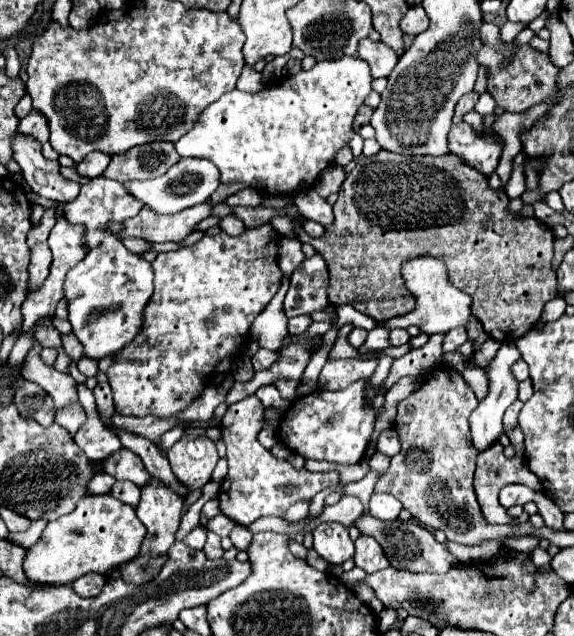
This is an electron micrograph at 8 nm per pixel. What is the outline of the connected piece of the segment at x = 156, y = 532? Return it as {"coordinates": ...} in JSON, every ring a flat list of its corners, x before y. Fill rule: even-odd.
{"coordinates":[[150,479,150,483,142,489,142,497,140,497,140,503,136,507,136,515,142,519,148,533,146,533,146,537,142,541,140,553,134,559,118,565,118,571,120,571,120,577,126,583,142,585,142,583,150,583,162,571,162,567,166,565,168,549,174,545,176,531,180,527,182,497,174,495,172,491,166,491,166,487,162,487,162,483,158,483,158,479]]}

